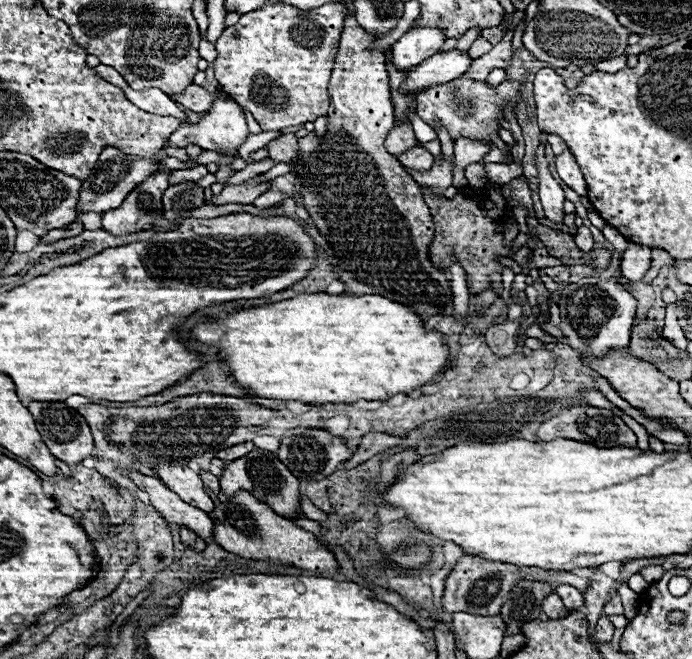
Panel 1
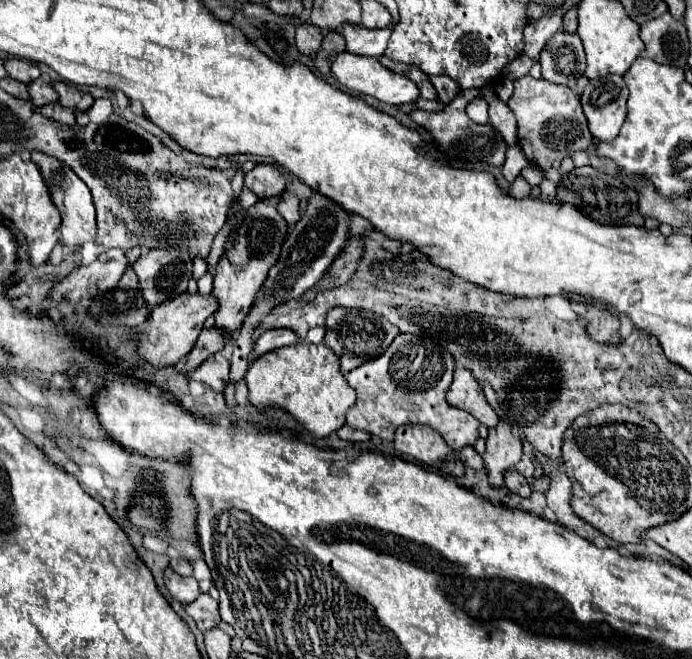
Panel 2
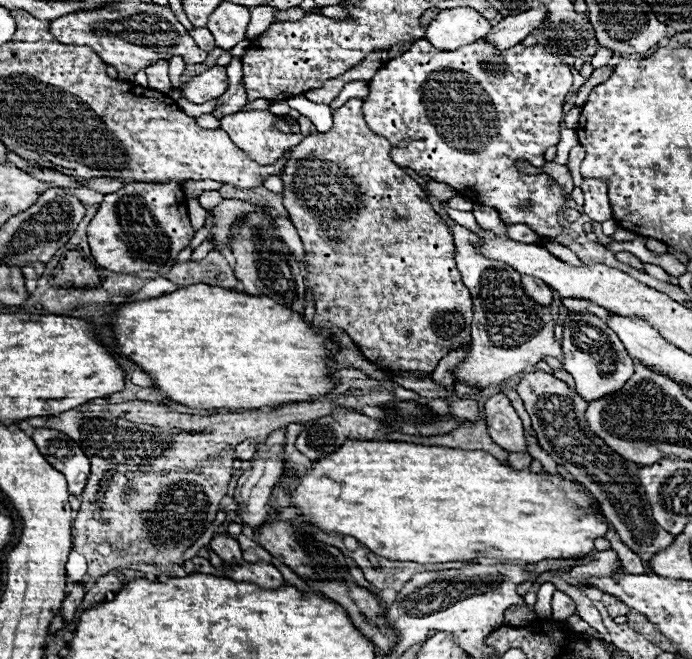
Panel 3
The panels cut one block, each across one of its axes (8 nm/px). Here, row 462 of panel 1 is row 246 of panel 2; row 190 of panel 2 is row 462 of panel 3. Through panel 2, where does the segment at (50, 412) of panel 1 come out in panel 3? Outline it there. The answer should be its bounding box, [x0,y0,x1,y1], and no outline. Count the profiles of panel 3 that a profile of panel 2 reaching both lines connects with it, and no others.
[32,428,90,496]

